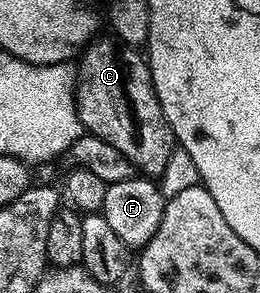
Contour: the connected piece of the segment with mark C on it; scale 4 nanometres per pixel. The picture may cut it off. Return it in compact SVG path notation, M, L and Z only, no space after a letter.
M101 34L90 40L80 53L81 65L76 65L75 68L77 113L81 119L82 129L88 135L103 138L103 142L111 142L111 146L115 146L115 150L123 153L127 162L131 162L140 175L146 178L159 178L167 168L167 158L171 158L175 141L159 98L155 94L148 59L142 53L140 56L137 53L140 51L136 47L122 44L112 35L109 36Z

